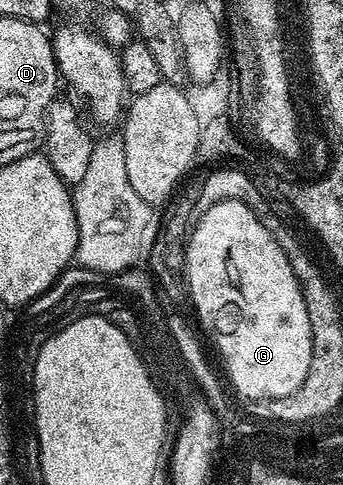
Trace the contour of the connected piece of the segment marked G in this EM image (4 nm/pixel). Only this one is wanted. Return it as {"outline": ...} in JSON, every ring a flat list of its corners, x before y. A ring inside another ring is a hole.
{"outline":[[223,200,211,206,195,221,189,234,185,266,193,280,193,293,201,316,217,335,212,345,221,344,241,392,265,401,299,390,307,378,307,370,311,370,311,322,307,318,307,302,283,246,275,242,265,222,239,200]]}

